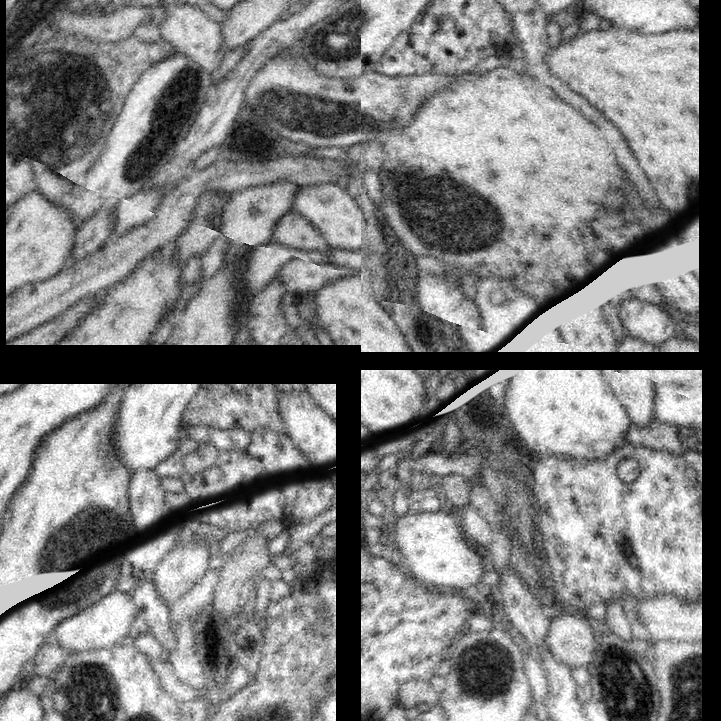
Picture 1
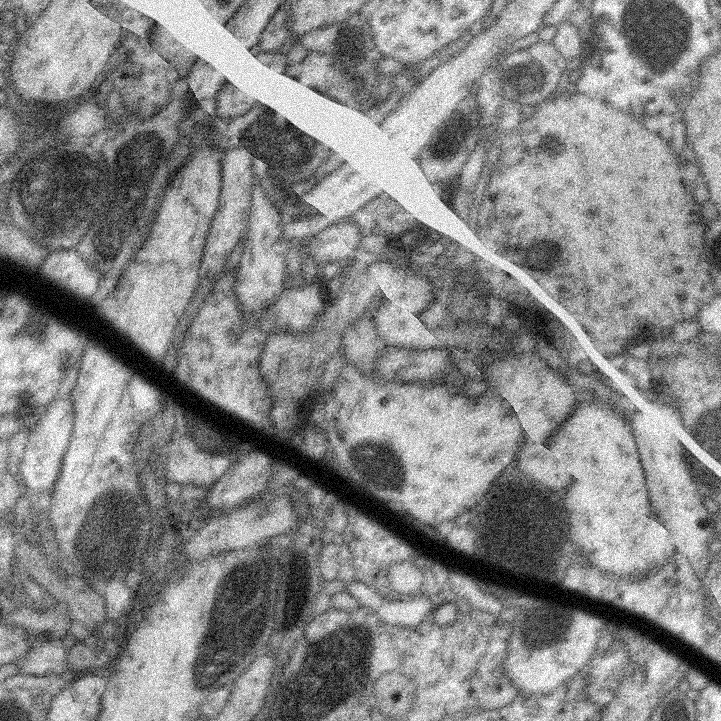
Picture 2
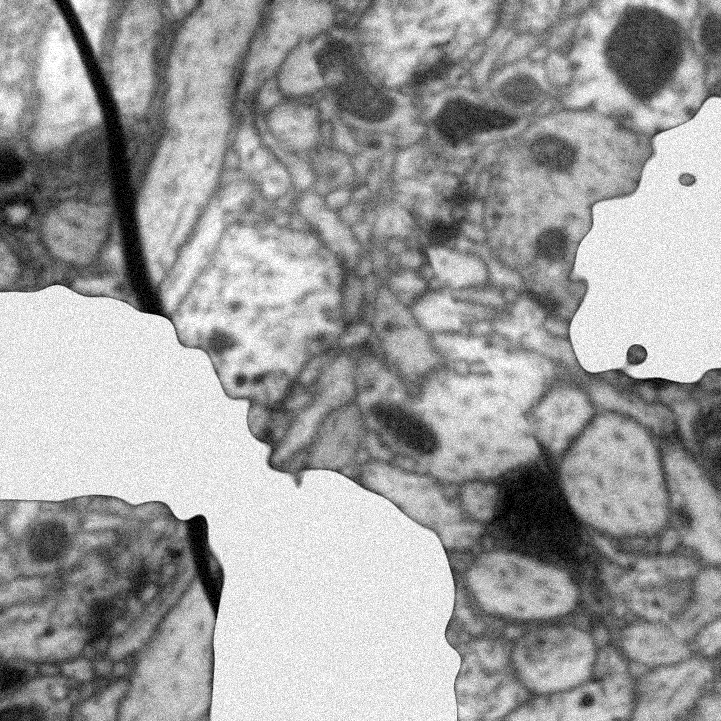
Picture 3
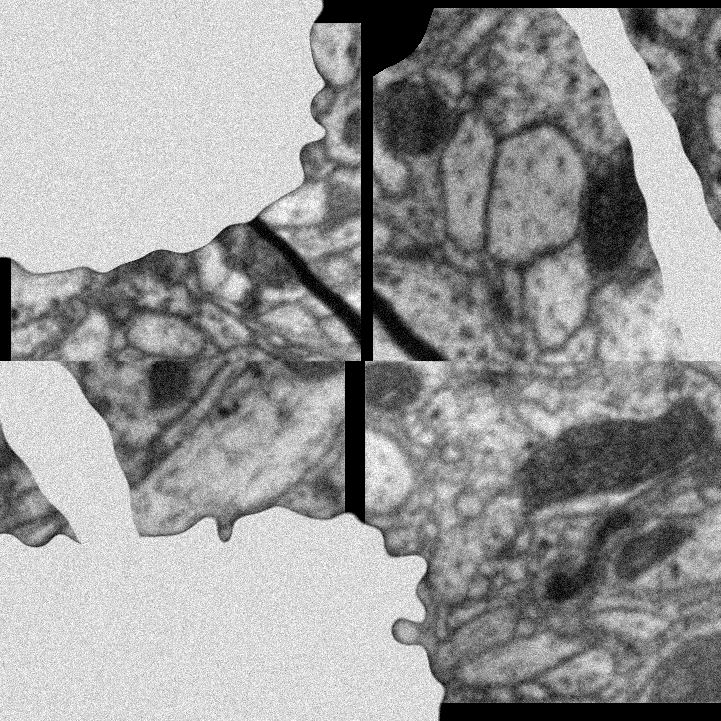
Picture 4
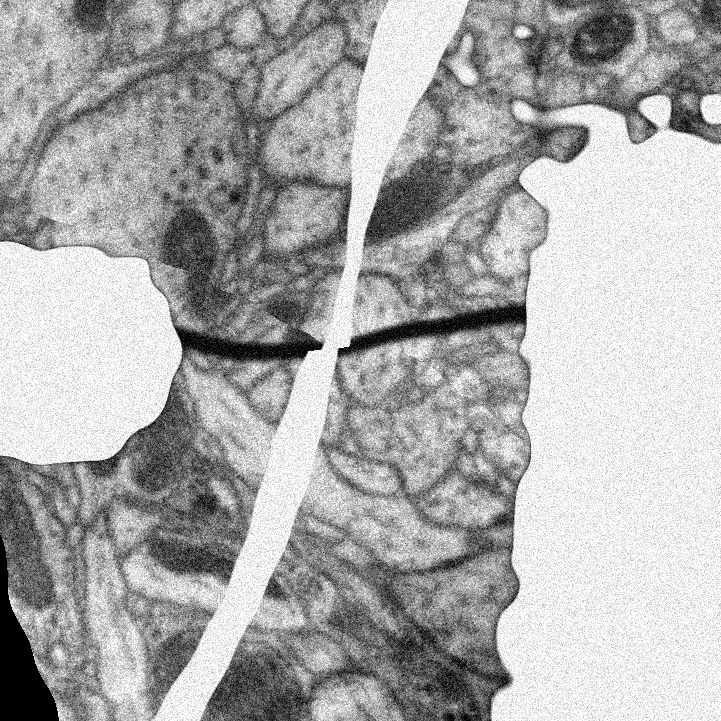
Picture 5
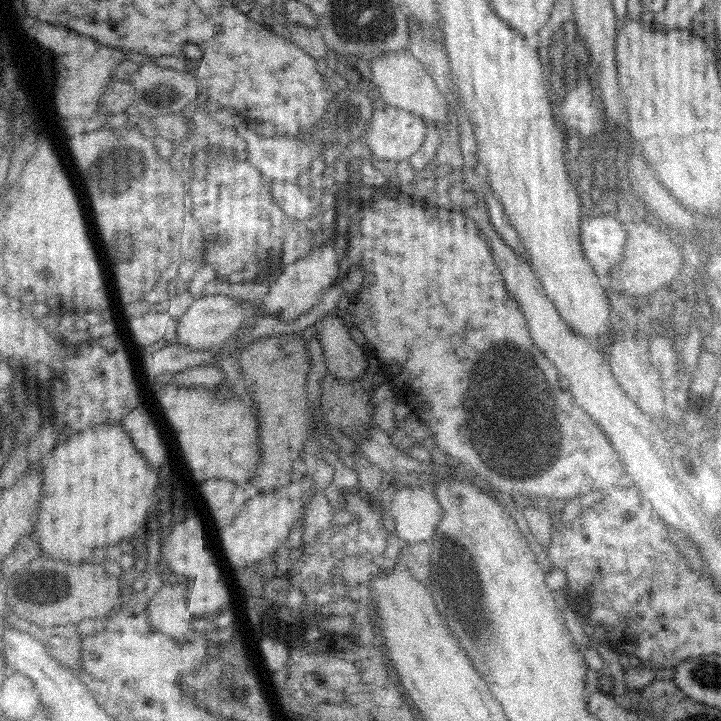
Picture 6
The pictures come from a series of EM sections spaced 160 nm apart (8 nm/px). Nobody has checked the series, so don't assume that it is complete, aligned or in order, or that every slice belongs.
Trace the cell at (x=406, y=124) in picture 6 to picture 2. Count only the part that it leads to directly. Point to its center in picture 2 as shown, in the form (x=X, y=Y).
(x=235, y=98)

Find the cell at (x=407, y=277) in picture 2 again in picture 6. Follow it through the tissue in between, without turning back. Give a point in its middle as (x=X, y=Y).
(x=210, y=320)

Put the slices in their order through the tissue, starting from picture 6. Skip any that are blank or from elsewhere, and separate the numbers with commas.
6, 3, 2, 4, 5, 1

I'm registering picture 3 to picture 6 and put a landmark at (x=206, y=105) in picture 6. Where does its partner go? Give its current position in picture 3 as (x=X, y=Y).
(x=483, y=66)

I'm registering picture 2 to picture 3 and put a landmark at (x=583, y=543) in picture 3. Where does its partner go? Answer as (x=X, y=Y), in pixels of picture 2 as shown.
(x=573, y=569)

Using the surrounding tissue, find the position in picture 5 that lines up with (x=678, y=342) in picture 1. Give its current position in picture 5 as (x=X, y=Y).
(x=262, y=0)

